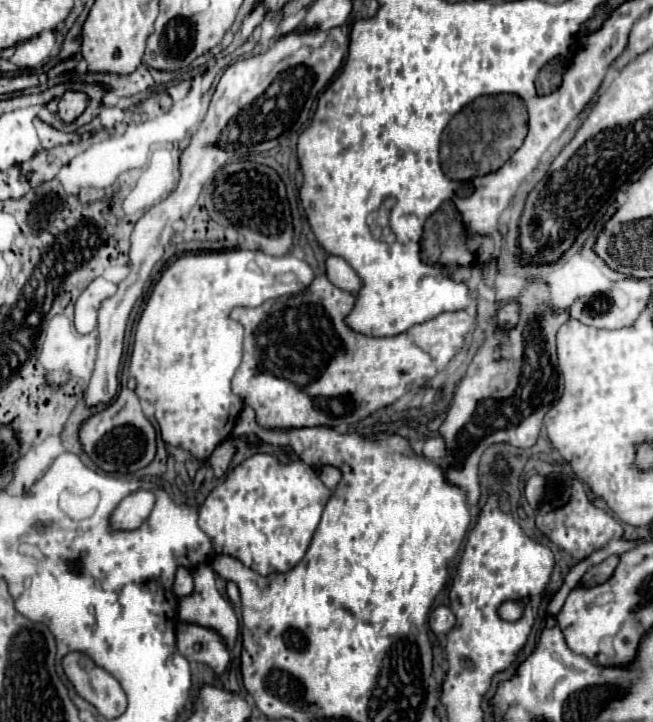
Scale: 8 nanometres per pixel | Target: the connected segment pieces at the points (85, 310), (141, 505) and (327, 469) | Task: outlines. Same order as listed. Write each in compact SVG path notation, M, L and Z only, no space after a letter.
M96 278L76 300L76 310L74 310L74 324L80 334L92 332L96 328L96 316L102 300L110 298L118 286L114 282L108 282L104 278Z
M136 490L134 494L124 498L116 512L112 514L112 526L116 530L134 530L138 528L154 508L154 494L150 490Z
M324 466L322 470L320 470L320 478L322 478L322 482L330 488L330 490L334 490L336 486L338 486L338 482L340 482L340 470L338 468L334 468L334 466Z

